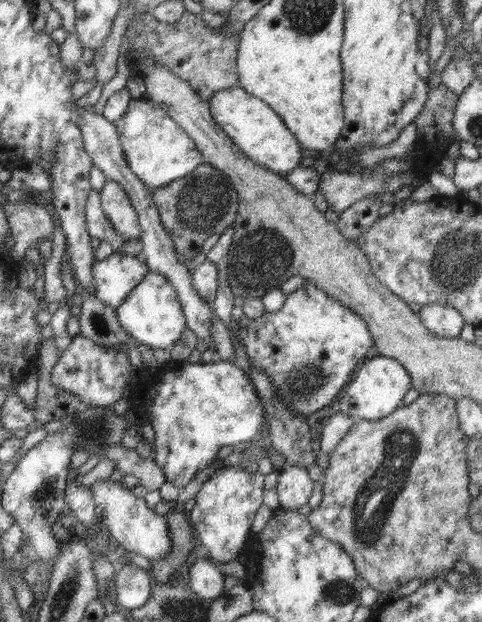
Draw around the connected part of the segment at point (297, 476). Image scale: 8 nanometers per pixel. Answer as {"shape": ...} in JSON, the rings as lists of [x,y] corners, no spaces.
{"shape":[[[289,465],[280,471],[275,487],[280,507],[298,510],[308,504],[314,484],[306,469]]]}

